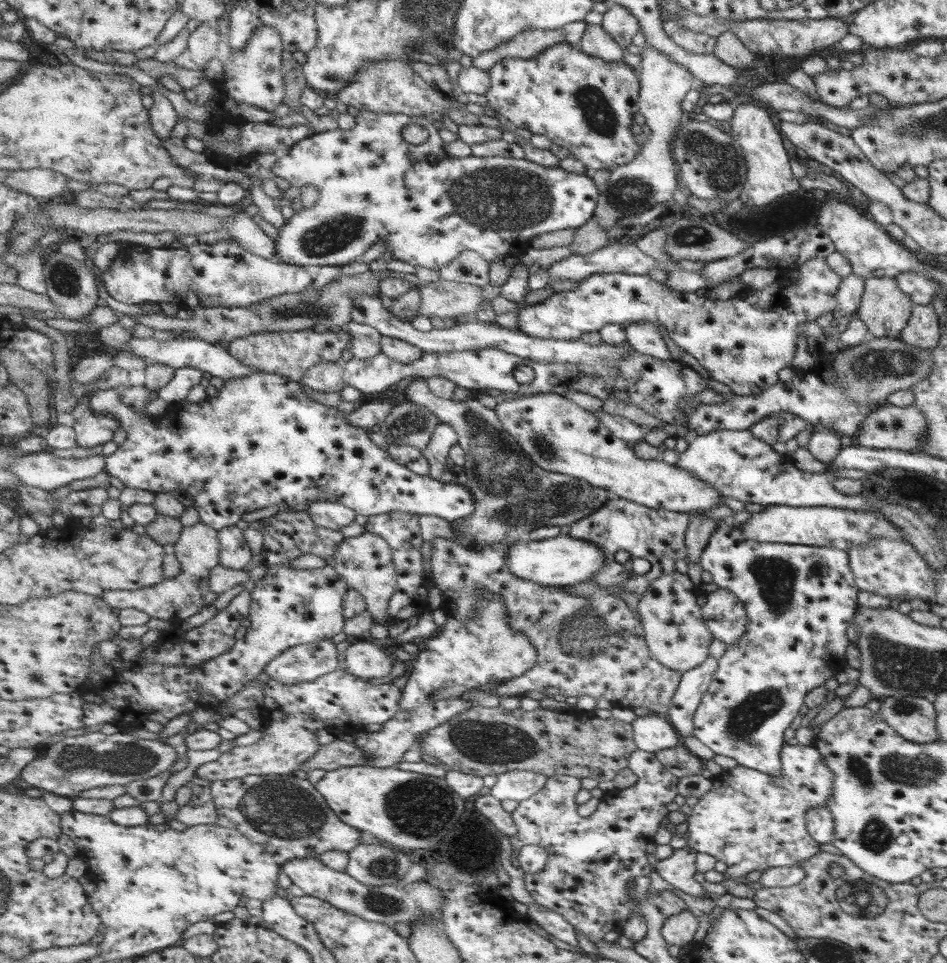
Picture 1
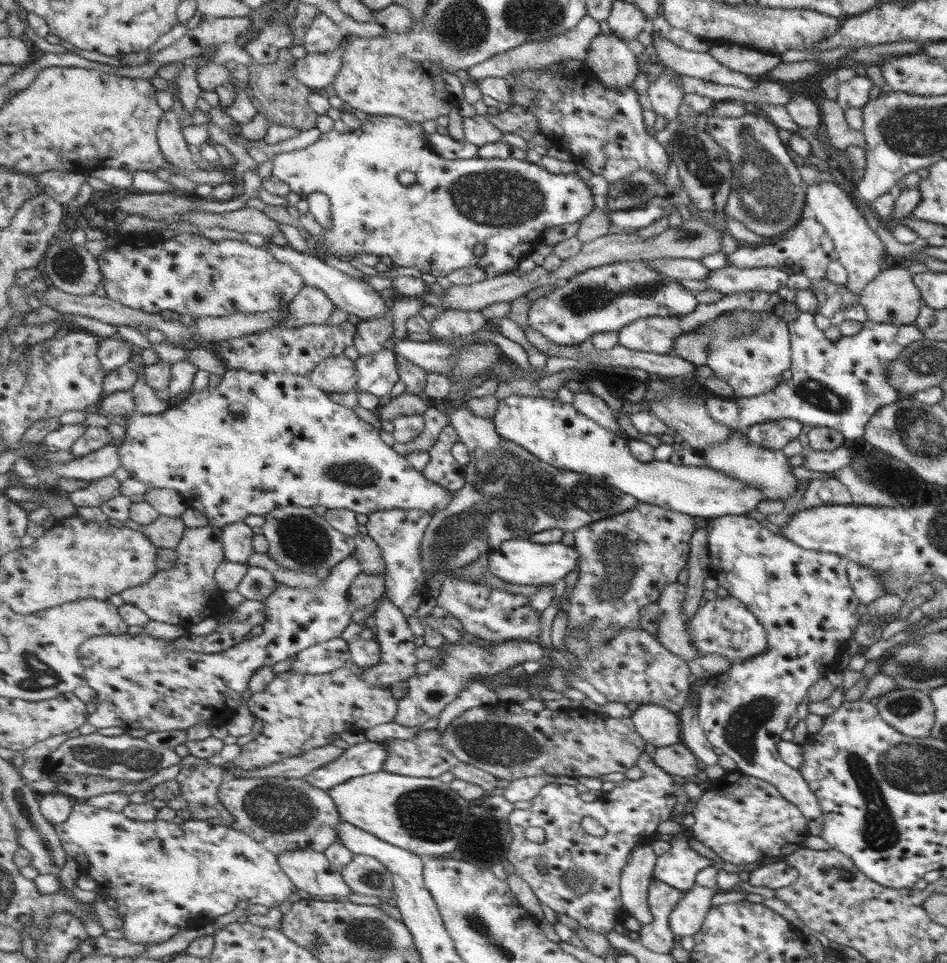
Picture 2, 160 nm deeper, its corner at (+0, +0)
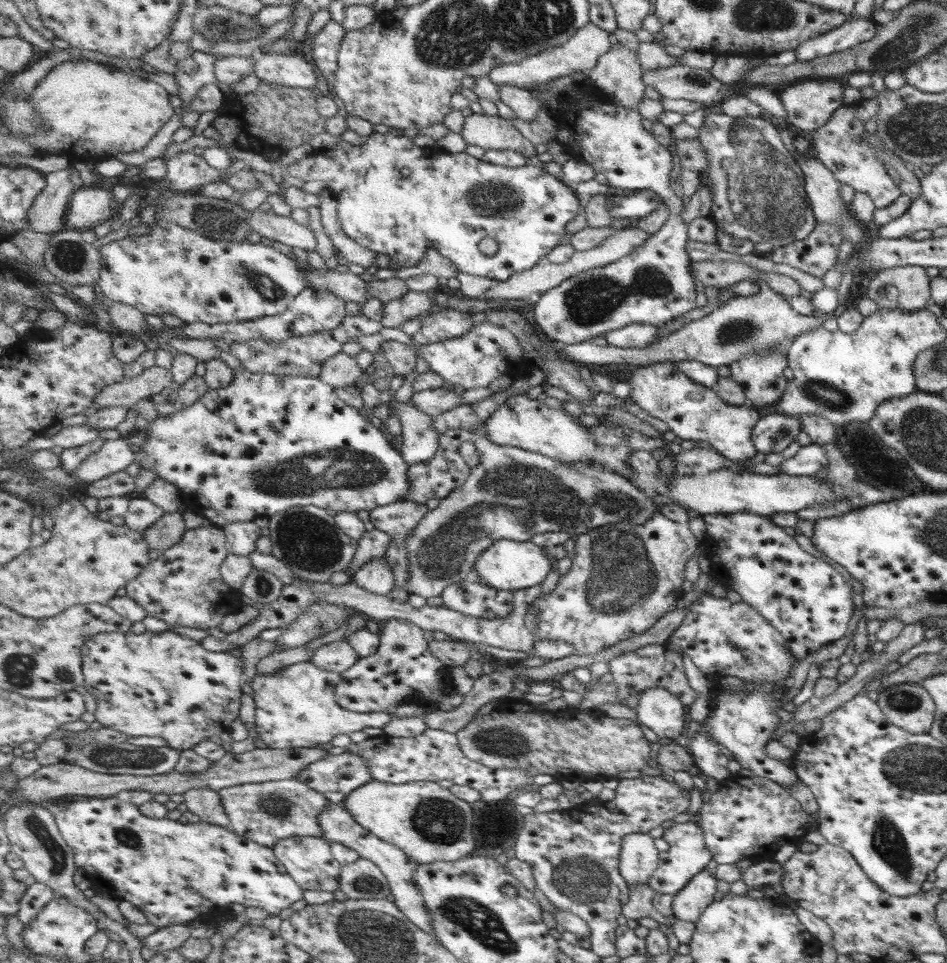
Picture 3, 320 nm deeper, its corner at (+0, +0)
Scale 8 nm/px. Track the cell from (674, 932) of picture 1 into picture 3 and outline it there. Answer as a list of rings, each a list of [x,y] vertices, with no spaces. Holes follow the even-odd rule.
[[[712,869],[696,874],[688,886],[675,895],[673,902],[675,918],[695,925],[713,901],[713,895],[717,890],[715,882]]]

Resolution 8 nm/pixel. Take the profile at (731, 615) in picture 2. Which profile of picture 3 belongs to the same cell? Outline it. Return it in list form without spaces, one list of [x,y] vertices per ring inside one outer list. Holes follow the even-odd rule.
[[[708,591],[699,595],[689,606],[687,618],[683,624],[670,636],[670,642],[677,645],[679,650],[686,653],[692,662],[705,675],[735,676],[742,682],[774,682],[789,678],[789,670],[797,664],[790,655],[786,640],[772,624],[764,619],[751,605],[743,601],[733,603],[725,598],[715,598]]]

